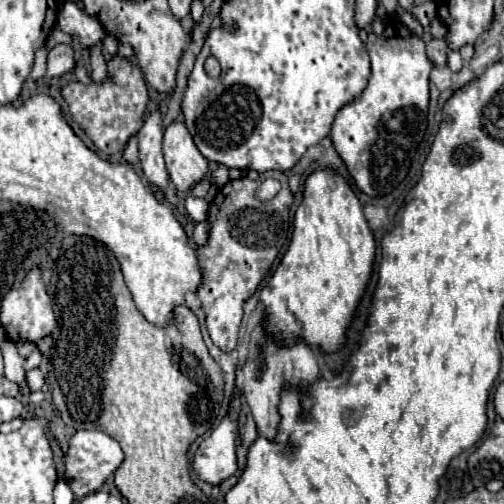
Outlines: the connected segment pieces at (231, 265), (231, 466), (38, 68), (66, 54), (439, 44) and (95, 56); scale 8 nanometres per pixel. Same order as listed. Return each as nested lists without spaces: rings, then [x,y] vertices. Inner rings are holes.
[[[282,171],[264,173],[256,181],[248,177],[228,181],[228,185],[222,185],[218,189],[214,201],[210,203],[210,239],[206,247],[198,249],[200,267],[204,271],[204,283],[200,285],[196,295],[200,297],[206,313],[208,333],[214,345],[218,345],[224,353],[230,353],[236,347],[244,301],[256,293],[260,281],[270,273],[274,259],[278,257],[280,249],[288,239],[292,203],[294,195],[288,187],[288,177]],[[266,177],[278,179],[282,183],[282,189],[274,199],[260,201],[256,197],[256,189]]]
[[[230,411],[212,435],[202,441],[194,455],[194,471],[200,479],[218,485],[232,477],[236,465],[236,439],[240,429],[240,411]]]
[[[42,47],[35,55],[34,71],[32,71],[32,81],[36,81],[38,77],[44,75],[44,67],[46,67],[46,47]]]
[[[56,45],[48,53],[48,77],[62,77],[74,69],[74,49],[72,45]]]
[[[432,39],[426,45],[426,55],[428,55],[428,59],[432,61],[434,67],[444,67],[446,65],[446,51],[448,51],[448,45],[446,45],[444,39]]]
[[[98,41],[96,45],[90,47],[90,67],[92,67],[90,77],[94,81],[104,81],[106,79],[106,59],[102,55],[102,41]]]

